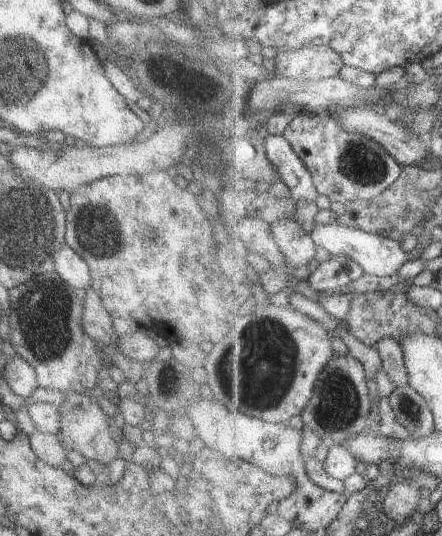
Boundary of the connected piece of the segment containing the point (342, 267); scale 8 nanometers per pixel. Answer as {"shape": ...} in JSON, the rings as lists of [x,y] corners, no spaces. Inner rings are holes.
{"shape":[[[348,254],[331,255],[330,260],[318,264],[318,269],[310,276],[310,284],[321,288],[338,288],[358,280],[366,274],[362,264],[354,261]]]}

